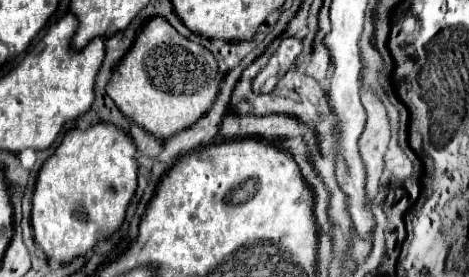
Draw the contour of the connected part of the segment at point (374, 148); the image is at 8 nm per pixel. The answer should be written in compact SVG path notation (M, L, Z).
M372 91L362 93L362 105L368 113L368 119L358 139L358 151L366 169L366 201L372 203L378 193L378 179L384 167L384 151L390 141L390 125L384 105Z

